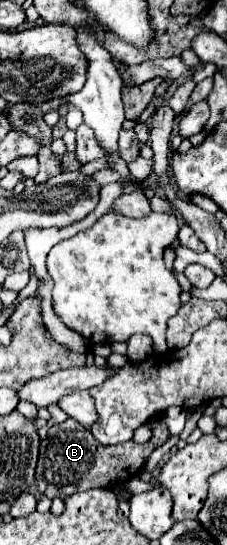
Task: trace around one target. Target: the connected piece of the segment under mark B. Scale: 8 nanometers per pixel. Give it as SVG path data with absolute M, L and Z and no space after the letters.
M68 418L62 424L54 424L48 428L46 440L40 442L40 458L36 466L36 482L38 490L48 496L48 498L68 498L74 492L80 490L90 490L90 488L106 488L110 484L124 484L132 476L136 476L148 456L154 452L154 448L162 446L170 438L170 430L166 424L158 424L152 430L152 438L146 444L136 444L134 440L114 444L114 446L104 446L100 444L90 430L84 426L78 426L72 418Z

